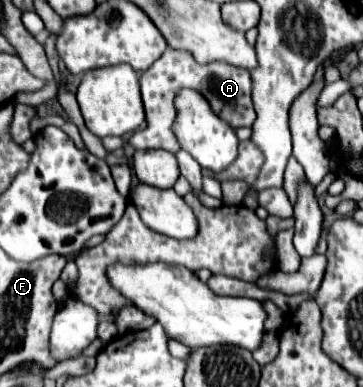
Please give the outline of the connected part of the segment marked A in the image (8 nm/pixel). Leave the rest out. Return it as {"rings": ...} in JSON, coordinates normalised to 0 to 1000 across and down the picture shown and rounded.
{"rings":[[[457,127],[452,142],[419,168],[419,178],[402,178],[386,194],[386,225],[391,225],[391,261],[402,282],[402,333],[375,339],[353,370],[369,385],[457,385],[468,395],[490,390],[490,364],[474,344],[474,318],[485,302],[479,282],[479,245],[501,225],[529,225],[545,240],[556,240],[590,292],[612,302],[623,318],[634,318],[645,333],[656,328],[689,328],[705,307],[700,276],[694,276],[694,209],[689,189],[678,178],[661,178],[650,168],[617,168],[612,158],[584,158],[579,168],[551,168],[529,137],[518,132],[485,132],[485,127]]]}

